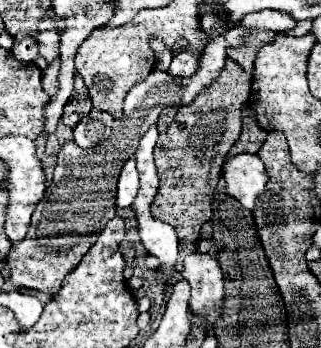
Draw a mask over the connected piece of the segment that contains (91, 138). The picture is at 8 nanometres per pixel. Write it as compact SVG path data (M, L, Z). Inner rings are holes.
M93 107L91 113L85 115L73 129L73 141L79 147L95 147L111 135L111 125L113 125L113 117Z

